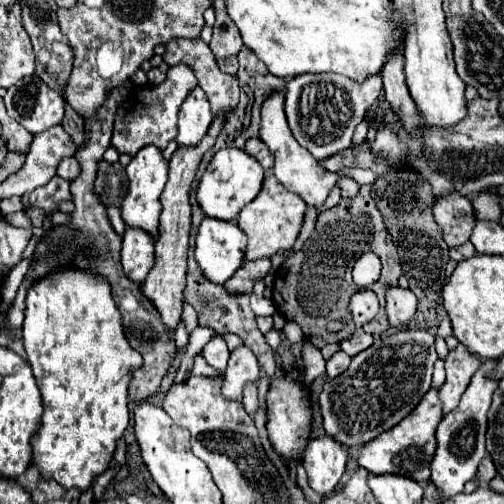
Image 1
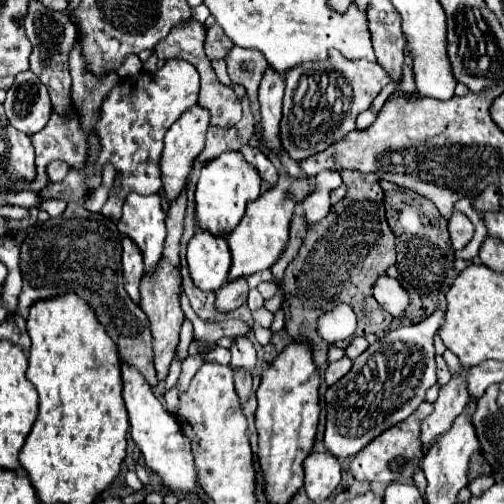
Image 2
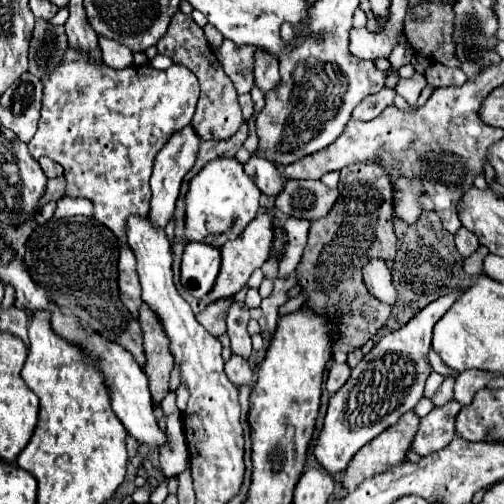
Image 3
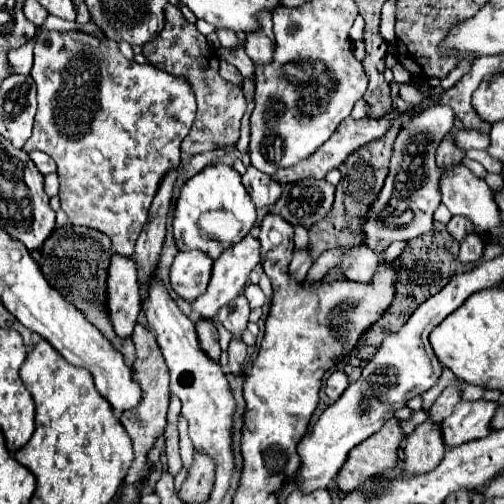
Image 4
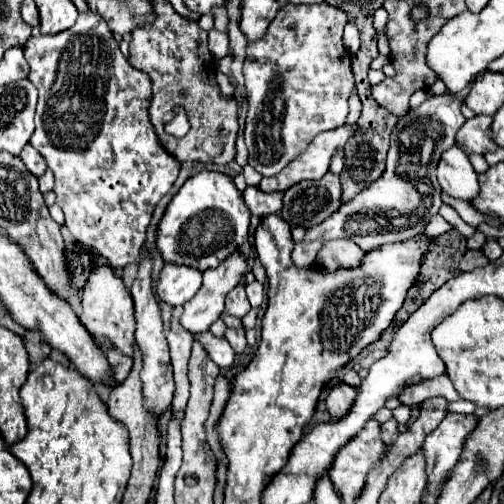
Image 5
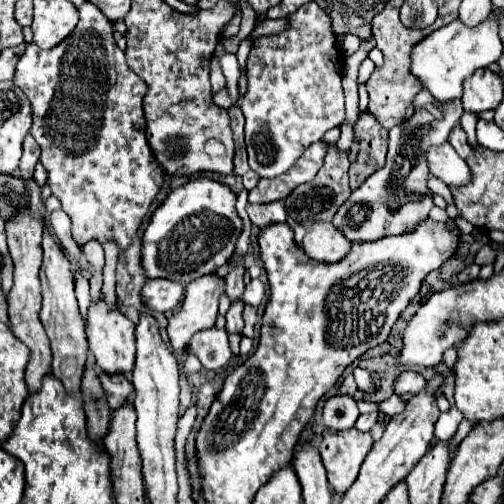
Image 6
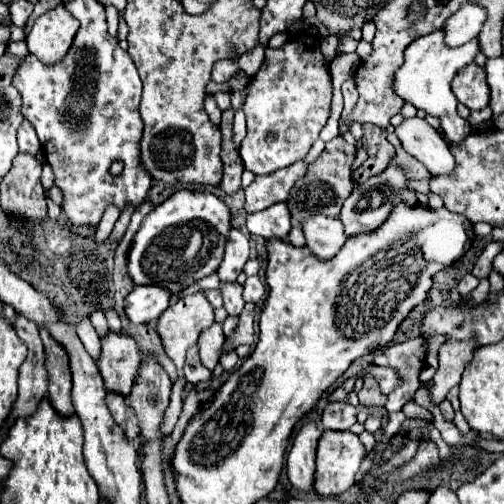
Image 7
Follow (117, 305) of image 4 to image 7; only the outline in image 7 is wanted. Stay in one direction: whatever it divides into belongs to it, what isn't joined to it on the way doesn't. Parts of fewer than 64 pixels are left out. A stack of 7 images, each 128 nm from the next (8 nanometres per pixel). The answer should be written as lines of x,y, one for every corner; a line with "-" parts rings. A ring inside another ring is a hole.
108,332
108,336
102,340
102,354
98,360
104,388
108,392
128,396
132,384
136,382
140,362
138,346
128,334

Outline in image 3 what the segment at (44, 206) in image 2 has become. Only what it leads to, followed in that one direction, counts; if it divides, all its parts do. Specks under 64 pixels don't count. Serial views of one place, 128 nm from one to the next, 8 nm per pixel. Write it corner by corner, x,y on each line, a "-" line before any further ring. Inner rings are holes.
61,198
56,202
54,218
68,218
68,216
90,216
92,214
92,202
84,198

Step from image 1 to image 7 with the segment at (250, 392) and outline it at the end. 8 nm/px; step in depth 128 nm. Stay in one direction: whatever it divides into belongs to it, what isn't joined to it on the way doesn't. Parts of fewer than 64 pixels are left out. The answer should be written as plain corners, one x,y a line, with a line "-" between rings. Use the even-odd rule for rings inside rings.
222,282
220,292
224,298
224,308
228,314
238,316
244,308
244,298
242,298
242,286
238,282

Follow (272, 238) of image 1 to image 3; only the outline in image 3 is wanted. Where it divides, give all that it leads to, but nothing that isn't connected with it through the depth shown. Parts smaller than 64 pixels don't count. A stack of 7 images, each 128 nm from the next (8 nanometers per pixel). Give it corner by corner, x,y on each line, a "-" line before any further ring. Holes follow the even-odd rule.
224,40
218,50
218,60
239,95
249,93
254,86
254,74
252,74
254,50
256,48
252,48
250,44
238,46
232,44
230,40
-
268,212
258,214
248,226
246,230
234,240
222,246
222,264
220,264
220,276
216,278
216,284
212,288
212,292
208,294
208,302
216,302
216,300
226,300
236,296
248,282
250,274
260,268
268,258
270,258
270,248
272,248
272,238
274,238
274,228
272,228
272,216

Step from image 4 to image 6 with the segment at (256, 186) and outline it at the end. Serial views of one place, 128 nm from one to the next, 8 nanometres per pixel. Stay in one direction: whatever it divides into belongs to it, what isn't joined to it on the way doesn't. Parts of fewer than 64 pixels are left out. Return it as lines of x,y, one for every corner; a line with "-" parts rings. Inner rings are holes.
270,202
270,204
248,204
246,206
250,222
258,228
266,228
270,224
280,224
286,222
288,214
284,208
284,202

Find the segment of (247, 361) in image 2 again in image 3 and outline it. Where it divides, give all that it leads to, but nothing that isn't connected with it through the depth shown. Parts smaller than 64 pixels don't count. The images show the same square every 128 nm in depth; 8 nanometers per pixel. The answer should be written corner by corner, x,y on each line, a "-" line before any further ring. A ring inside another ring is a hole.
232,302
232,306
228,308
228,316
226,316
228,336
232,342
232,352
244,358
252,354
252,342
246,330
248,320
250,320
250,308
244,302

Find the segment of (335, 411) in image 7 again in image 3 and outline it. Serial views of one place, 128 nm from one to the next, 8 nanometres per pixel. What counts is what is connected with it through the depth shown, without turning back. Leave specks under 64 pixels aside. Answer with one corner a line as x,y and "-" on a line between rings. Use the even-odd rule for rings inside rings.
334,364
328,372
328,378
326,378
326,390
330,394
338,392
348,378
350,378
350,366
348,364

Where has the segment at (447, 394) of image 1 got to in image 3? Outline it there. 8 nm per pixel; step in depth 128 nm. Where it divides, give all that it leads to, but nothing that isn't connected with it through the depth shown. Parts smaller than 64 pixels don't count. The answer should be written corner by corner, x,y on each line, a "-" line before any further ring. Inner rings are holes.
452,400
446,406
434,408
428,416
424,416
412,440
412,450
418,456
428,456
432,452
446,448
454,438
454,422
458,412
460,412
460,404

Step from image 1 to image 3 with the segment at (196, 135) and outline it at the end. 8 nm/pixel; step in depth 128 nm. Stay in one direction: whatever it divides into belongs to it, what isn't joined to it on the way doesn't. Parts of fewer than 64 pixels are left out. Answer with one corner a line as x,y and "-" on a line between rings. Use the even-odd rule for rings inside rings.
186,126
184,130
176,132
168,140
168,144
158,152
156,162
154,162
152,180
150,180
150,186
152,186
152,204
150,204
150,214
148,214
150,216
150,222
156,228
162,228
164,230
166,224
170,222
170,218
174,214
174,204
176,204
176,198
178,198
178,192
180,192
180,182
186,176
186,172
194,166
198,148
200,148
200,138
192,130
192,126

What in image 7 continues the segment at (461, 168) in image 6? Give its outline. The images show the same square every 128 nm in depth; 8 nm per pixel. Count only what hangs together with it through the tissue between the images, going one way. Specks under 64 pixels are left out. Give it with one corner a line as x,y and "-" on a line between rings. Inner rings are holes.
414,116
402,120
396,128
396,136
402,142
402,148
416,160
420,160
432,176
450,174
454,168
454,156
450,154
448,144
444,144
440,132
432,128
424,118

